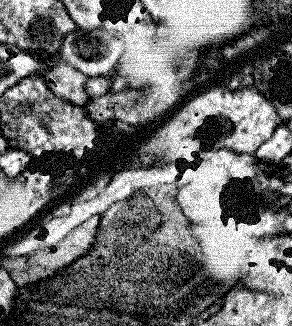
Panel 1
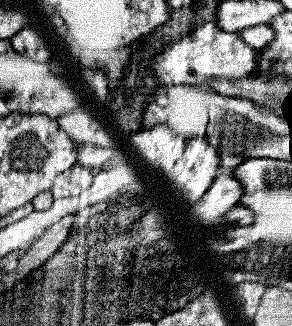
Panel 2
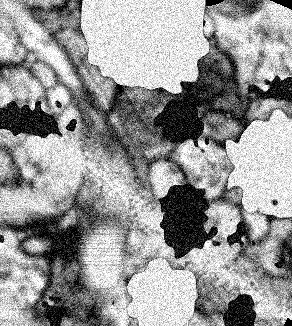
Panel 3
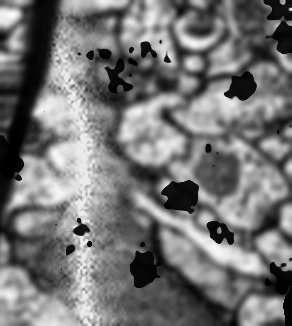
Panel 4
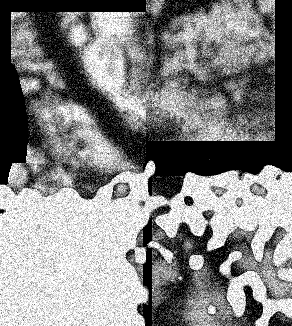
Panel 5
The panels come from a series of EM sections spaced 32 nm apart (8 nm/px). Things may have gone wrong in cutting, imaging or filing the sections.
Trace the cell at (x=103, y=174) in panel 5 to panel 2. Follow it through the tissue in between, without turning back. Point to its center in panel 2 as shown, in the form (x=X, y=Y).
(x=22, y=154)

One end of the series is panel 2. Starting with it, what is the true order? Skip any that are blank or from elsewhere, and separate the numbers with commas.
2, 1, 4, 3, 5

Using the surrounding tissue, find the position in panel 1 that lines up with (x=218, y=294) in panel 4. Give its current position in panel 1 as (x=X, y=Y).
(x=40, y=274)

